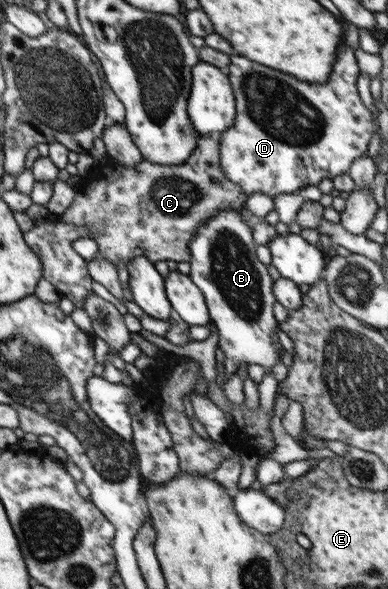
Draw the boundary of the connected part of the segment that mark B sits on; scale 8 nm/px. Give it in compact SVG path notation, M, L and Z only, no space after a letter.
M222 209L212 215L204 226L198 228L197 234L190 242L191 260L188 262L190 264L188 277L202 292L211 322L218 328L217 348L224 352L226 360L223 363L225 368L223 374L226 376L236 374L242 364L258 364L270 371L271 367L281 362L280 352L283 348L277 337L280 323L273 313L277 302L272 292L275 280L268 274L268 268L258 260L256 247L256 242L252 238L252 228L246 226L241 211L234 209Z

